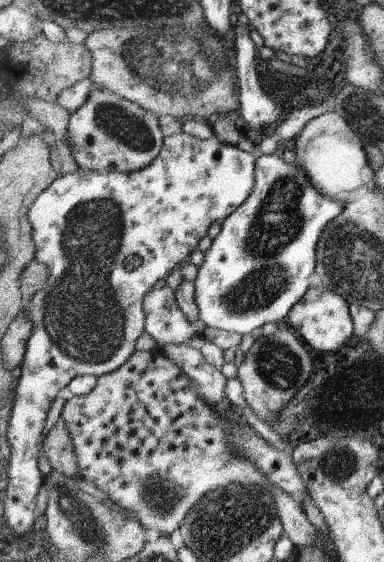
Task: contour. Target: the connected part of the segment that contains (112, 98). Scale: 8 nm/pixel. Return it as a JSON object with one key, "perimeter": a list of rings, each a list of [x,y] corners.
{"perimeter":[[[96,87],[89,101],[77,113],[72,113],[69,137],[70,149],[79,167],[97,173],[143,171],[161,155],[166,142],[156,112],[109,89]]]}

